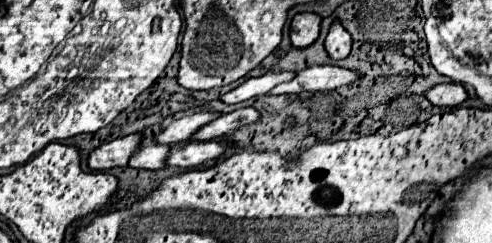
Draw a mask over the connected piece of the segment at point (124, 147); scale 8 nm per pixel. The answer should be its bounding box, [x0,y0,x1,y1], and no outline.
[89,132,143,170]

